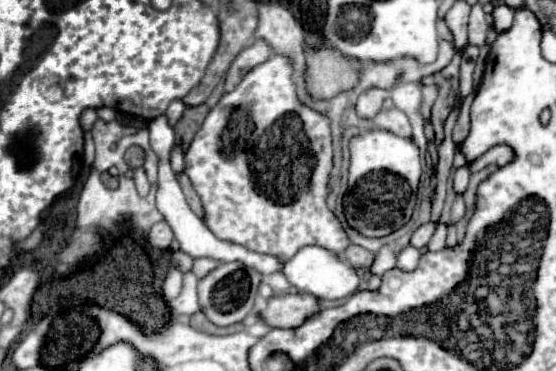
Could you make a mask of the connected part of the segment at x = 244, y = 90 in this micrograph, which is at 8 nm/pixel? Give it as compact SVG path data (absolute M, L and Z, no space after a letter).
M274 56L252 68L234 92L224 94L194 136L186 152L184 174L190 178L202 200L206 226L220 240L276 256L278 260L290 260L302 246L308 244L340 254L350 242L340 222L326 206L326 196L330 192L328 178L332 170L330 120L296 98L290 72L290 60Z

